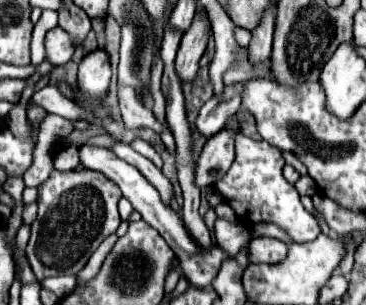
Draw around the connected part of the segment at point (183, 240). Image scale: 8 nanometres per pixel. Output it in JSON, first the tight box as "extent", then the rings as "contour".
{"extent":[81,145,227,289],"contour":[[[83,145],[81,147],[81,161],[83,165],[87,165],[87,169],[95,169],[95,171],[101,171],[105,173],[111,181],[115,181],[119,187],[121,187],[121,193],[125,199],[131,201],[131,205],[135,207],[135,211],[141,213],[143,221],[147,221],[151,227],[155,227],[161,237],[167,241],[167,245],[173,249],[173,253],[177,255],[177,261],[179,261],[179,267],[183,271],[183,277],[189,281],[191,287],[197,287],[197,289],[205,289],[211,285],[213,277],[217,275],[217,269],[221,265],[221,261],[227,259],[225,251],[219,249],[217,245],[213,245],[209,251],[201,251],[195,241],[189,237],[181,217],[177,211],[173,211],[171,207],[163,205],[161,197],[157,197],[157,189],[153,189],[153,185],[149,185],[149,181],[145,181],[145,177],[141,177],[141,173],[137,169],[133,169],[129,163],[121,161],[111,149],[107,147],[97,147],[97,145]]]}

